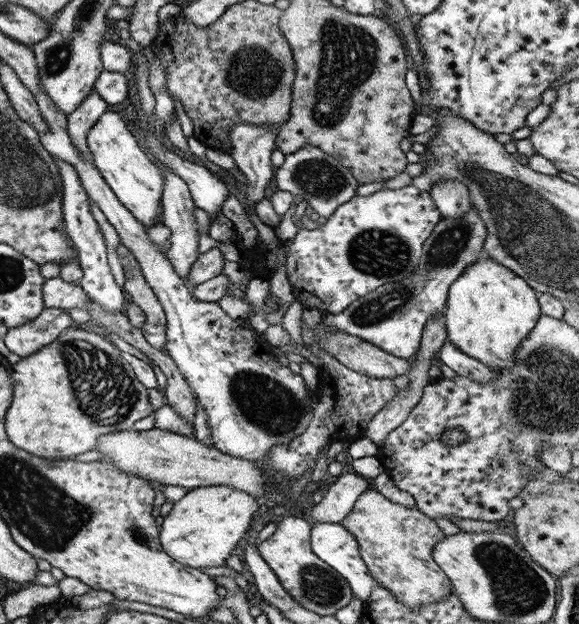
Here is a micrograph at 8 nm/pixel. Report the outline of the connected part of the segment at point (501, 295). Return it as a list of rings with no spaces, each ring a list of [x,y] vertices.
[[[489,258],[477,259],[467,266],[461,275],[448,289],[446,305],[444,307],[445,333],[447,341],[459,348],[459,352],[481,365],[485,365],[493,372],[499,369],[513,367],[513,355],[517,346],[529,335],[535,327],[535,321],[541,316],[540,307],[536,301],[537,293],[518,275],[515,275],[507,267]]]

